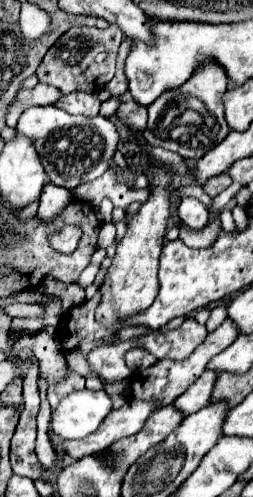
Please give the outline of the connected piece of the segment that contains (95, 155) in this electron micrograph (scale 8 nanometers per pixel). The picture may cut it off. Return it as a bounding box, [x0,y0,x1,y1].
[16,106,118,190]

